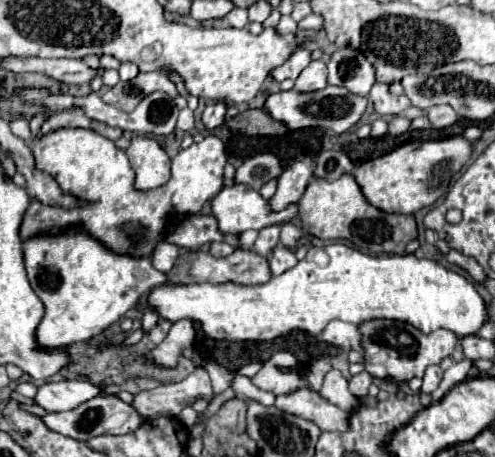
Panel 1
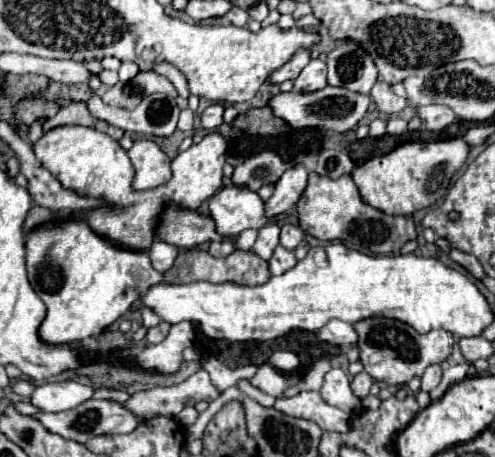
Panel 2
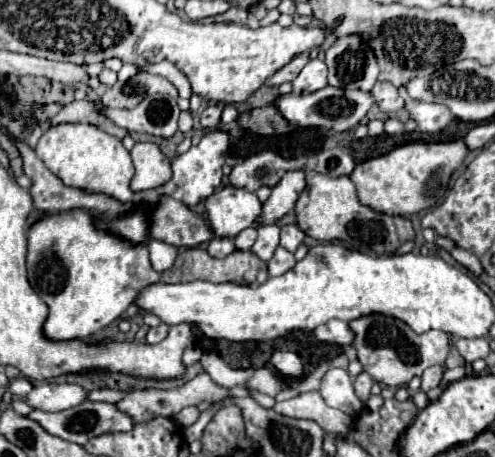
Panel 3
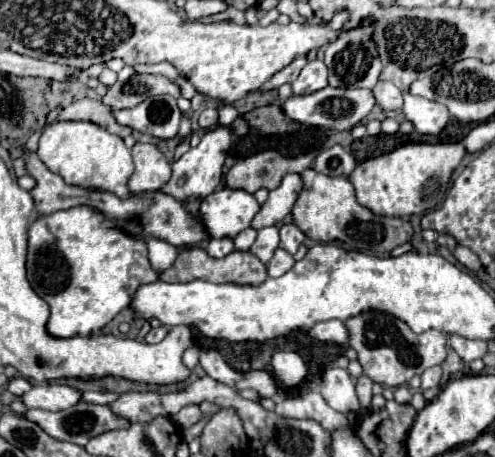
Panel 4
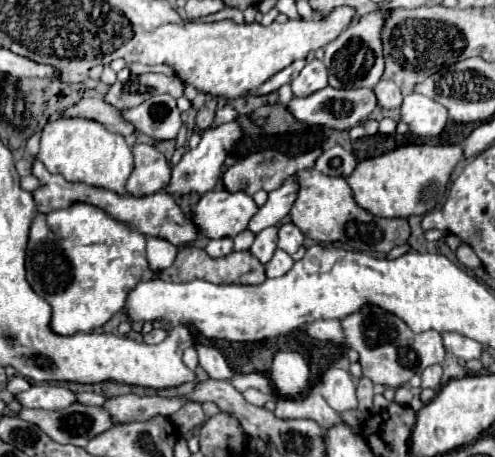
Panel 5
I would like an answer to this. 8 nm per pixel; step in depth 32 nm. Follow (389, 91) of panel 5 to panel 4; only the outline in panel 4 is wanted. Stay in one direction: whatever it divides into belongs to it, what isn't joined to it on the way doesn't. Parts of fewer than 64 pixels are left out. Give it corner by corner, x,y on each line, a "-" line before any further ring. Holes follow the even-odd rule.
380,80
374,86
372,92
376,96
376,102
382,106
382,110
398,110
398,108
402,108
402,92
392,82
382,82

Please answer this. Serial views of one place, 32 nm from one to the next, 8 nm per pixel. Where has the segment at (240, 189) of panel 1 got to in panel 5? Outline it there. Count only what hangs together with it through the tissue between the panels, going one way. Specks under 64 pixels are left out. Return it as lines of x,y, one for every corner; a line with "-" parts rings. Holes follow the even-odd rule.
212,190
198,198
198,202
192,204
192,222
196,224
200,236
204,238
234,238
242,230
246,230
248,220
258,212
256,202
246,192
226,192
226,190

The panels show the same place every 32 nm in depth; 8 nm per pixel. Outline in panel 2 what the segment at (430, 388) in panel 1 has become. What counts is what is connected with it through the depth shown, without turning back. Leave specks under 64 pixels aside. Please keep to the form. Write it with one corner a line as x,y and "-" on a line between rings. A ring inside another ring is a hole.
436,364
436,366
428,366
426,372
422,374
422,390
424,392
430,392
434,390
442,380
442,368

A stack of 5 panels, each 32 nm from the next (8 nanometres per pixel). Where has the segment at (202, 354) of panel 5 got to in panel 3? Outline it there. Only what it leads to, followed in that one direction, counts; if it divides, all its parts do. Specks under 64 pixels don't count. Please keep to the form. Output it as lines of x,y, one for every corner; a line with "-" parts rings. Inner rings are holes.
214,352
202,354
200,364
202,364
204,372
208,372
210,378
212,378
216,384
224,386
224,388
238,386
240,382
244,382
246,378
252,376
252,368
250,368
250,370
234,370
234,368
226,366
224,360
222,360
218,354
214,354

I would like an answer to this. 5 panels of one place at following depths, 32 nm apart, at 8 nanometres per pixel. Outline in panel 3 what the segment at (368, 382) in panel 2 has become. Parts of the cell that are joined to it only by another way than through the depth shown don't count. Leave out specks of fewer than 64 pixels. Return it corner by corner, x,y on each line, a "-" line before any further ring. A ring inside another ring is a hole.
362,372
360,376
356,376
354,390
356,390
356,396
358,396
362,402
368,400
368,396
370,396
370,388
372,388
372,378
370,378
366,372

